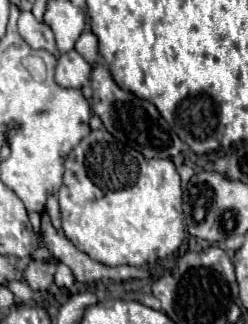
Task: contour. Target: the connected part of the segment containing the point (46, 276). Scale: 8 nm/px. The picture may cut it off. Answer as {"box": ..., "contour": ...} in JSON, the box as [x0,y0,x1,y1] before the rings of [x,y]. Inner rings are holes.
{"box":[24,260,58,290],"contour":[[[32,260],[24,272],[24,278],[34,290],[48,290],[54,282],[56,266],[58,266],[56,262]]]}

